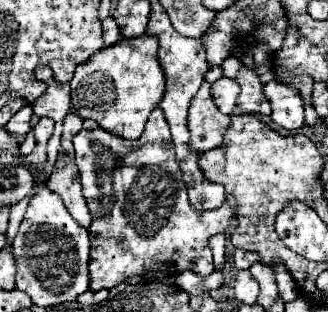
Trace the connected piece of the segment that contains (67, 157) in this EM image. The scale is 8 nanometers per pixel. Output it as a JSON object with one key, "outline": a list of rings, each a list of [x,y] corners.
{"outline":[[[65,127],[63,135],[61,135],[61,153],[55,161],[55,167],[53,167],[53,173],[47,181],[47,187],[63,199],[65,207],[69,209],[71,217],[77,223],[81,223],[83,227],[89,227],[91,213],[89,213],[87,201],[85,201],[83,191],[81,191],[79,169],[75,167],[75,153],[71,147],[71,139],[77,131],[79,131],[77,127]]]}

